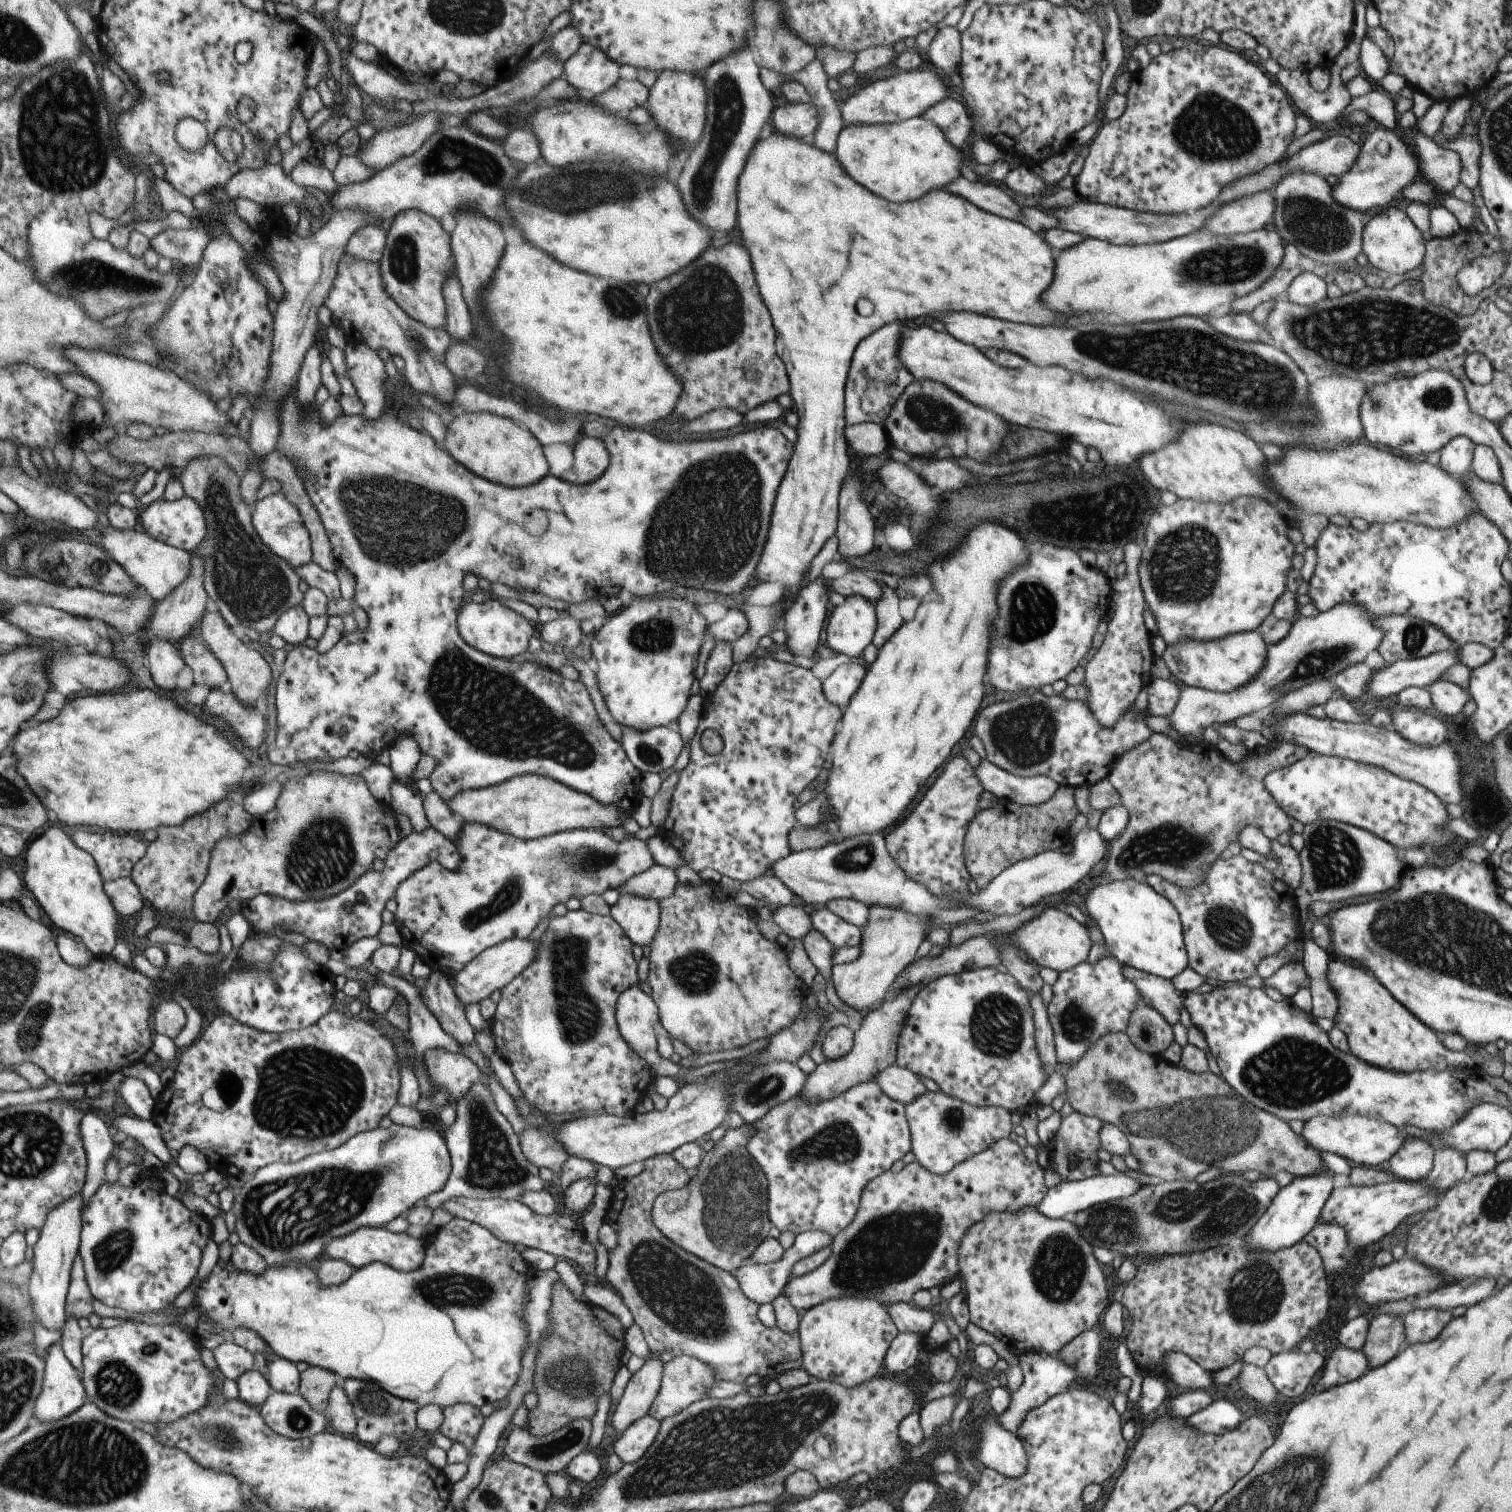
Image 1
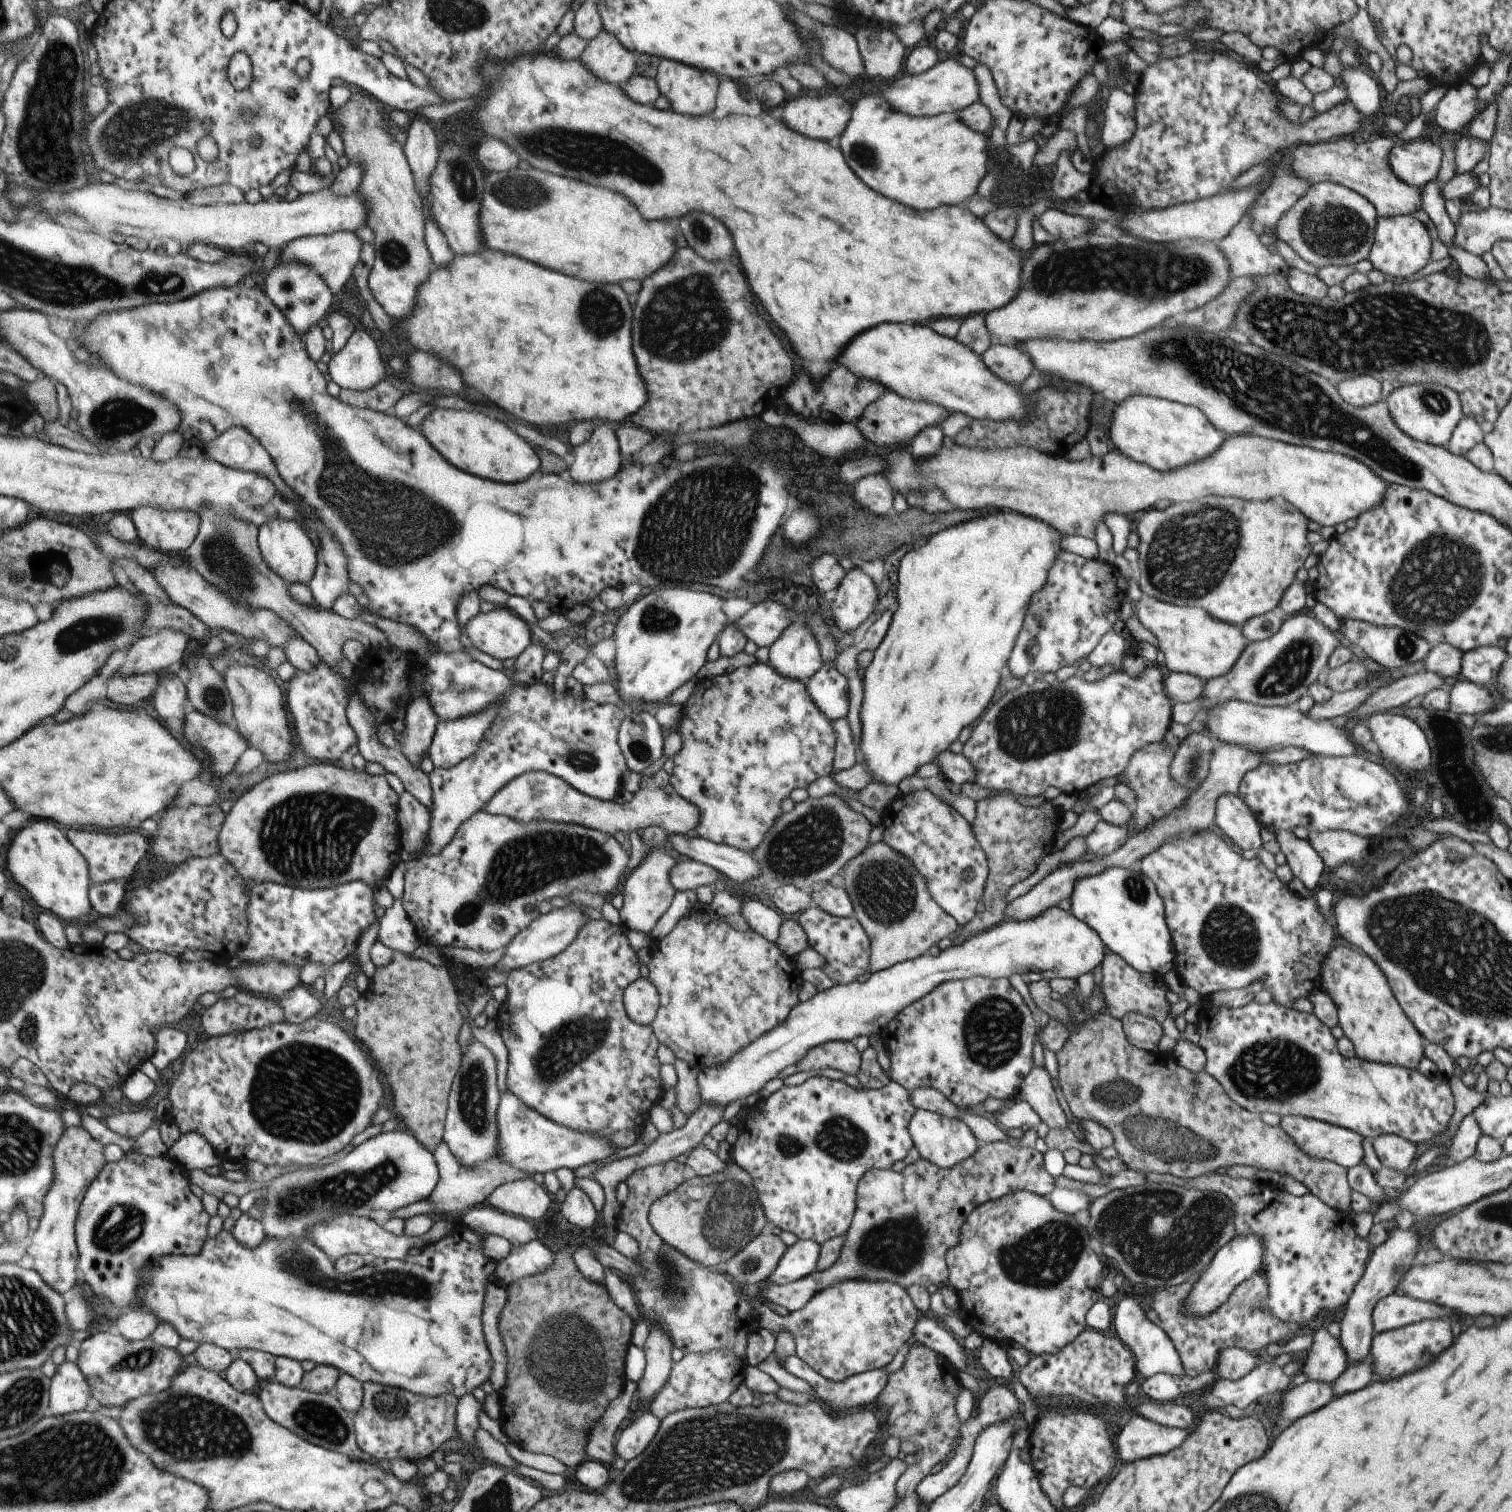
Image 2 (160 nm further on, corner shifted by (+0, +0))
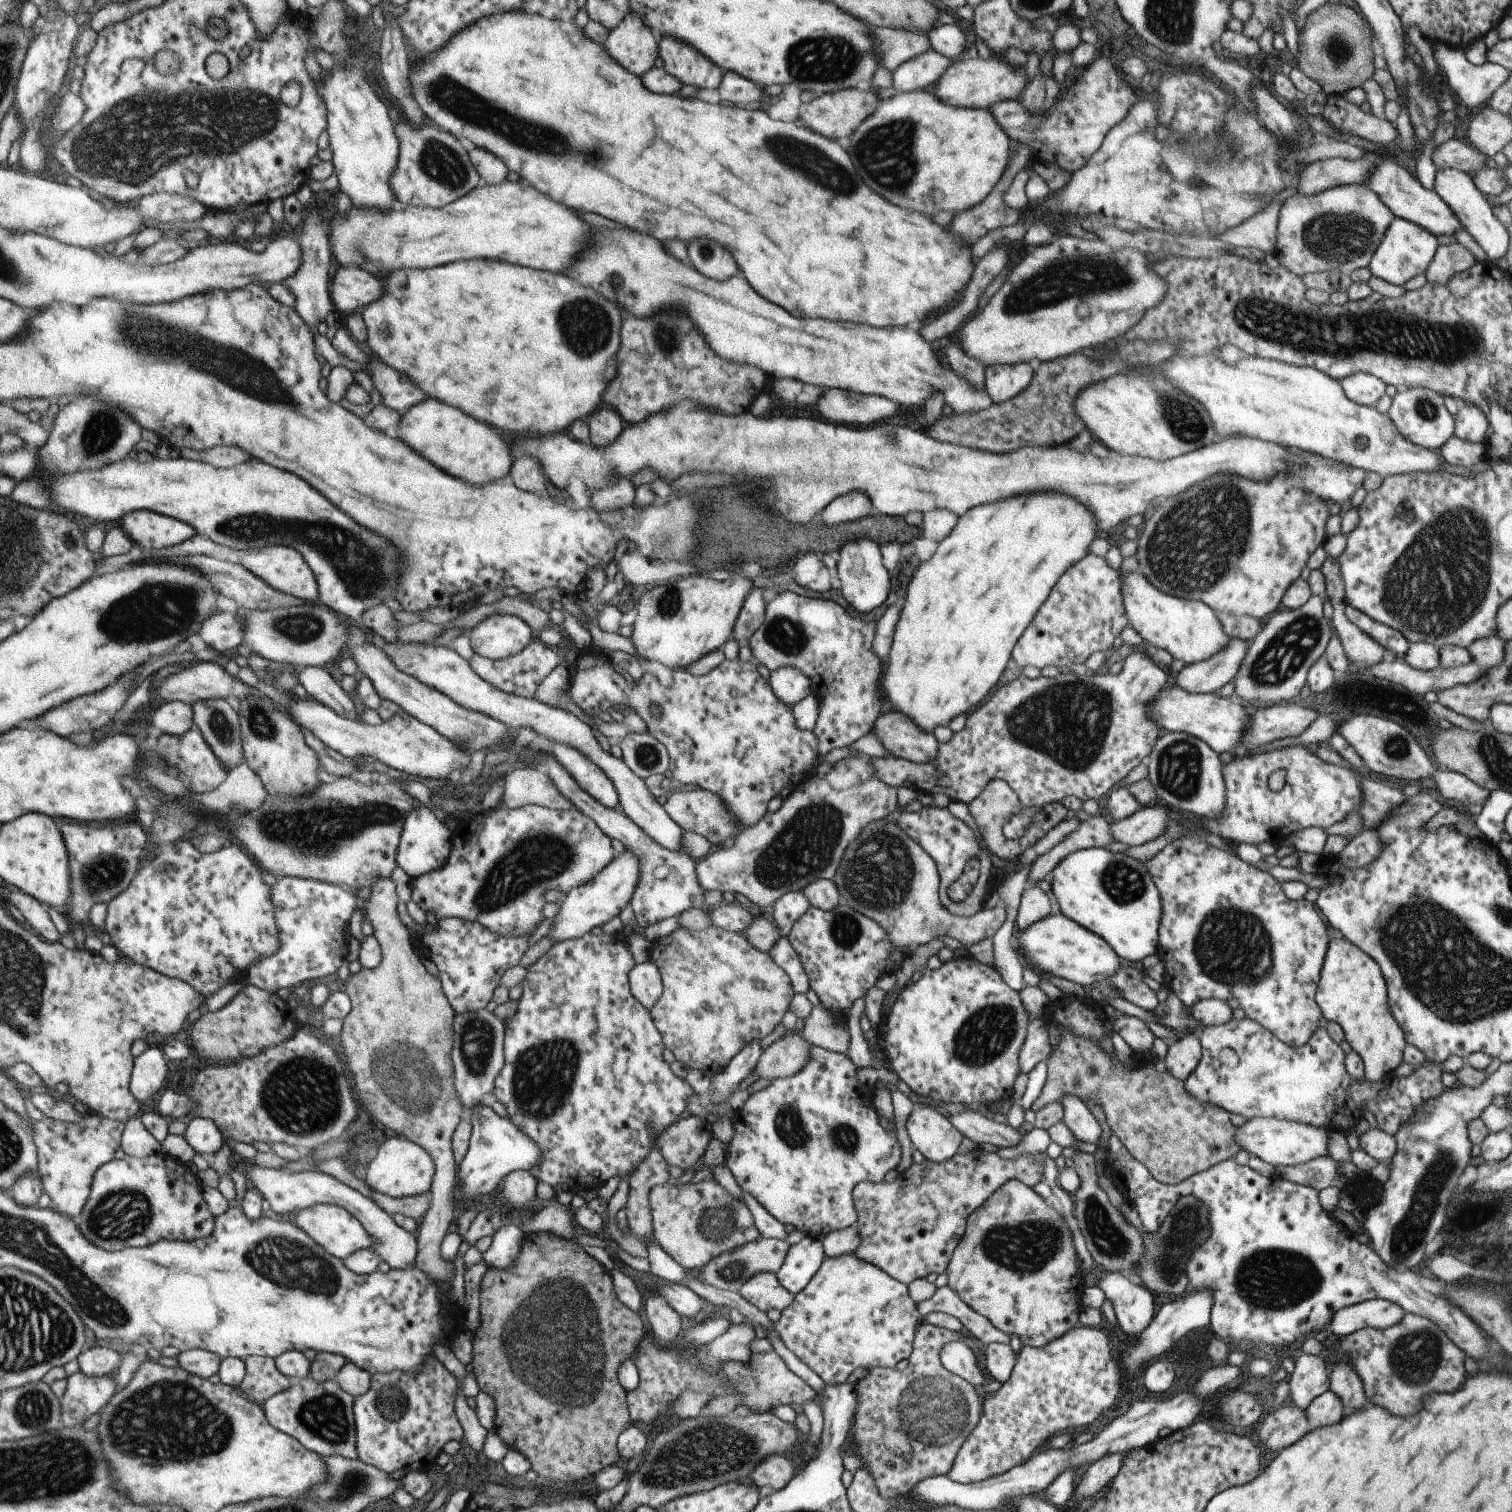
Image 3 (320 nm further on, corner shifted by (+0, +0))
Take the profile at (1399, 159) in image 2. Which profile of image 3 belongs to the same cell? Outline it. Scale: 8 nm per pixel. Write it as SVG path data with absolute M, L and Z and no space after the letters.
M1451 138L1442 142L1431 152L1430 156L1435 169L1457 169L1463 172L1480 171L1485 168L1485 160L1489 155L1482 153L1477 147L1459 139Z

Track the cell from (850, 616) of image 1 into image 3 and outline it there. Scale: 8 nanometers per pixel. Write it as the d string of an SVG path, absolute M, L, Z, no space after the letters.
M865 537L847 541L838 548L834 556L843 598L860 613L877 608L885 600L890 580L882 565L880 547L876 542Z

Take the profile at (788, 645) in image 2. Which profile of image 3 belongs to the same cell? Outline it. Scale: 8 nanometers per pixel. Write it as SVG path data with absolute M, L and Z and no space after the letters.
M781 667L770 672L766 681L776 699L788 707L803 700L811 692L806 675L791 667Z

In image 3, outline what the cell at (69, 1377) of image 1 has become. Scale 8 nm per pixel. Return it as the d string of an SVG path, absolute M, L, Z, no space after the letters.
M81 1372L67 1378L68 1389L62 1402L62 1420L65 1427L77 1427L93 1414L105 1409L117 1388L113 1375L88 1377Z

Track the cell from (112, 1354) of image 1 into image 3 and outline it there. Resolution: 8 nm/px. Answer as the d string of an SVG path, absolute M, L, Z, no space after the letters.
M93 1346L89 1352L84 1352L78 1361L80 1372L88 1377L114 1376L121 1364L121 1354L109 1348Z

